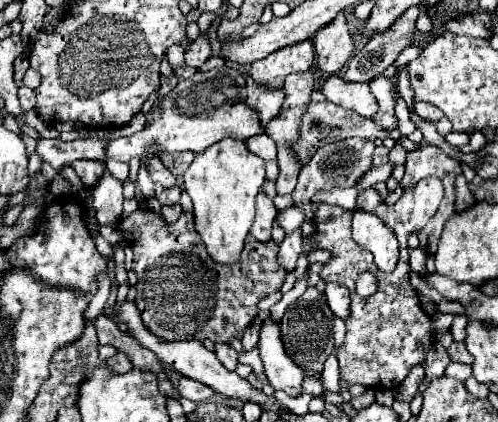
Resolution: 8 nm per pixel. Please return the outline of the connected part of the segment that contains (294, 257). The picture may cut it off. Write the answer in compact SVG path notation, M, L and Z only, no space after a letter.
M294 231L290 235L284 237L284 241L280 243L280 253L278 253L278 263L288 271L292 273L294 267L296 267L296 261L298 261L298 255L302 253L302 235L300 231Z

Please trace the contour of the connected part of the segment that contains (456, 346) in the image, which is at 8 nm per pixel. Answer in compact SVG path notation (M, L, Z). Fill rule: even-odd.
M454 341L450 347L448 347L448 355L452 361L458 361L458 363L472 363L472 355L468 353L468 349L464 347L464 341Z

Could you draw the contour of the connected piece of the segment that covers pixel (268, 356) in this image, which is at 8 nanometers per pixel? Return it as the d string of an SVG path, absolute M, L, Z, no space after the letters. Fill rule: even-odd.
M266 319L262 323L258 347L268 383L274 387L274 391L284 391L290 397L298 397L302 393L304 373L290 361L290 357L286 357L280 329L272 323L272 319Z

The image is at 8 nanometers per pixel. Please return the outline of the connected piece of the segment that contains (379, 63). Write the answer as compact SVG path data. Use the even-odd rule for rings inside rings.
M418 7L406 9L384 33L374 35L362 51L358 51L346 69L346 81L370 81L378 73L386 71L396 61L400 51L414 41Z

